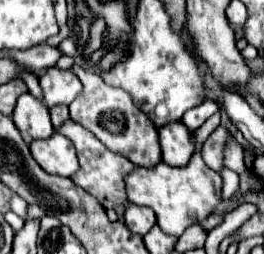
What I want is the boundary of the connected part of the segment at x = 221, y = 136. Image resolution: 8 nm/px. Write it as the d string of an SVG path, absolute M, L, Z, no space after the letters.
M222 125L206 139L206 143L204 143L204 147L202 147L202 157L204 157L204 161L214 169L214 171L222 171L222 169L226 169L226 165L224 165L224 149L226 149L226 145L228 145L228 141L230 141L232 137L230 137L230 131L228 129L224 129Z

